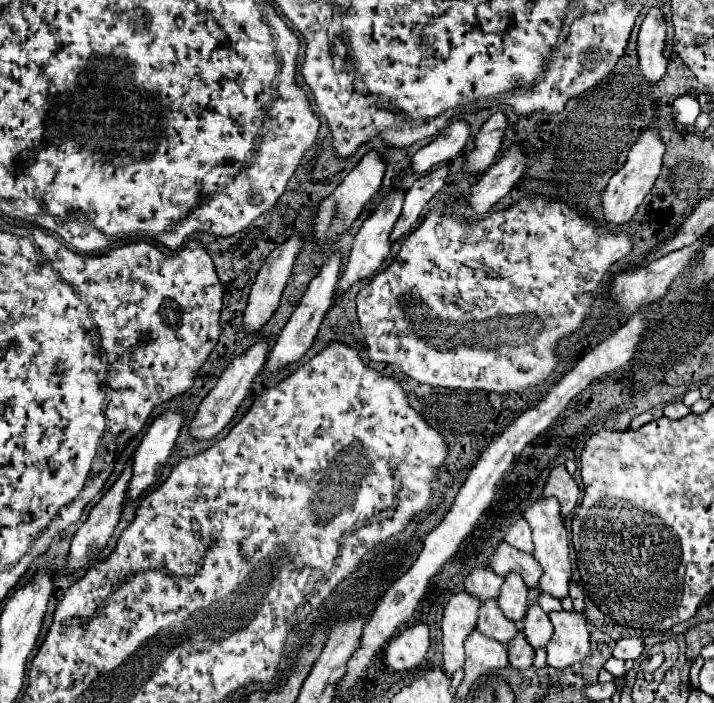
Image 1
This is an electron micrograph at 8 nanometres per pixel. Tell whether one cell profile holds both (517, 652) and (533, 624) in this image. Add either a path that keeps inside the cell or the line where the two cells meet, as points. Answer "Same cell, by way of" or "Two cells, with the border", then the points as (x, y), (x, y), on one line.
Two cells, with the border (521, 631), (523, 631), (524, 636), (527, 638), (528, 644), (530, 644), (530, 646), (532, 646), (532, 648), (534, 648), (535, 651)

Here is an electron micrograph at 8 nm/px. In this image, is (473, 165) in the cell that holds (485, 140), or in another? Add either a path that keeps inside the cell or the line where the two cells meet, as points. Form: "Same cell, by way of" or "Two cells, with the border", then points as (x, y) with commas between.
Same cell, by way of (488, 151)

